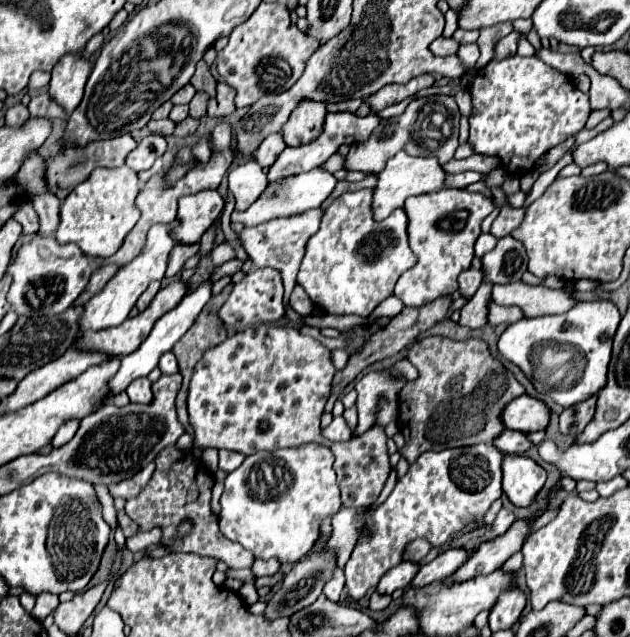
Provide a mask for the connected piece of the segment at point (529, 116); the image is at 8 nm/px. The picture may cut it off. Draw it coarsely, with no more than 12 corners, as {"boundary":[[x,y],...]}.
{"boundary":[[533,57],[469,85],[473,153],[511,177],[585,127],[589,97]]}

